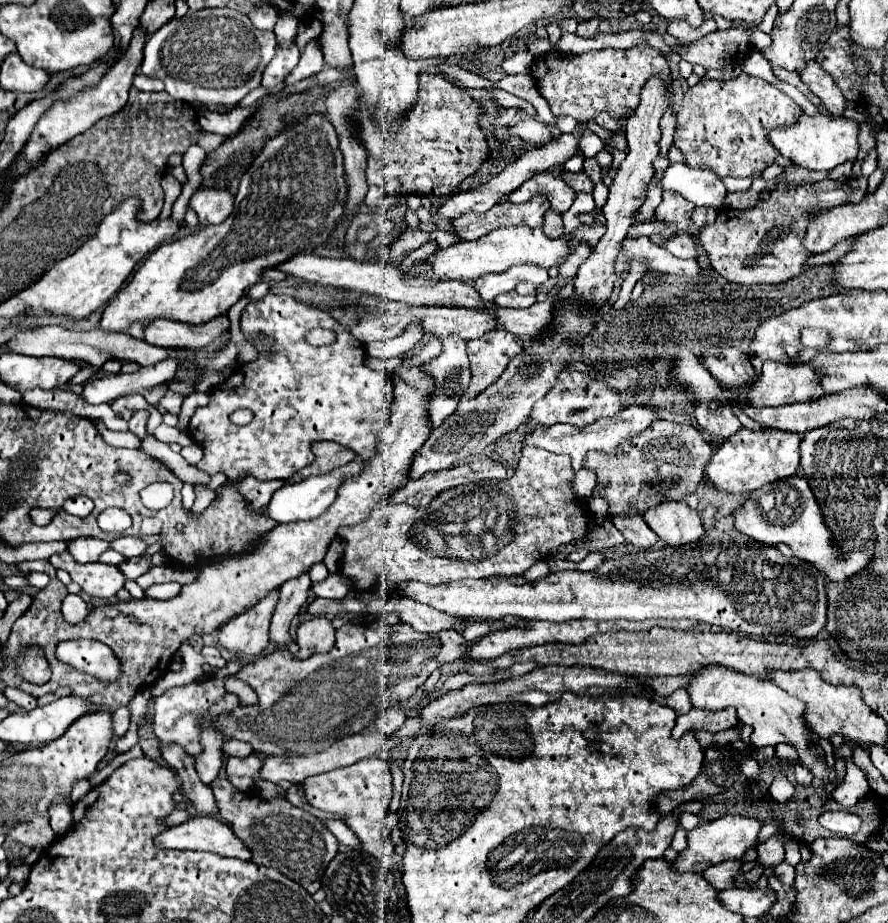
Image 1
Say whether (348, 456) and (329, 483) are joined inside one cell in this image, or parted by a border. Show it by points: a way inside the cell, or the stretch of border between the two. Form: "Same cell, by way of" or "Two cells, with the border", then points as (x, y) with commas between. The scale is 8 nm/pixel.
Two cells, with the border (288, 484), (298, 483), (313, 475), (331, 472), (333, 469), (344, 467), (358, 458)

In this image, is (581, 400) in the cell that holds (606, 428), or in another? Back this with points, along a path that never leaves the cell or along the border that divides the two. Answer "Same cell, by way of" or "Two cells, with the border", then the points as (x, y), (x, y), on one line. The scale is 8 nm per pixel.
Two cells, with the border (537, 426), (550, 427), (551, 425), (562, 423), (582, 429), (587, 427), (587, 425), (592, 425), (595, 421), (618, 415), (630, 404)

